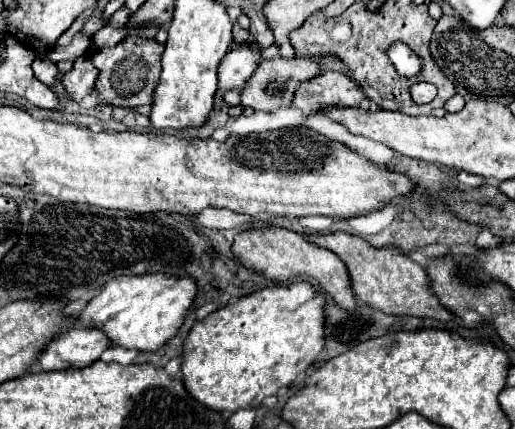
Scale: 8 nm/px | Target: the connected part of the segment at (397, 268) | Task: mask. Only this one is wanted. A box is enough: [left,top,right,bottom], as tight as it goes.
[306,233,454,321]

